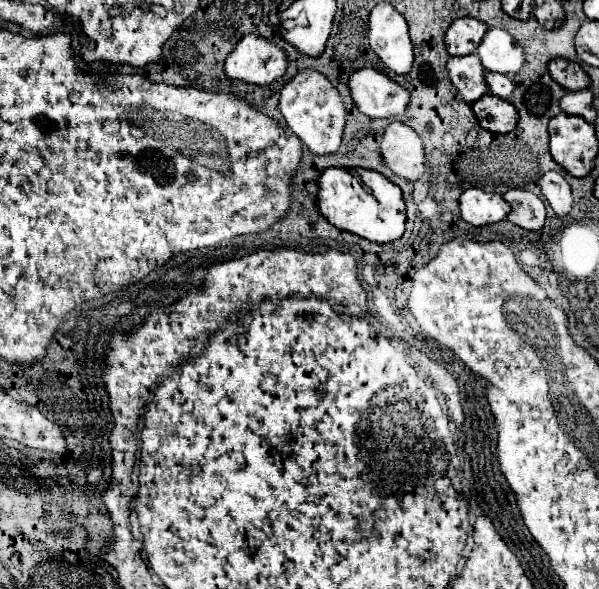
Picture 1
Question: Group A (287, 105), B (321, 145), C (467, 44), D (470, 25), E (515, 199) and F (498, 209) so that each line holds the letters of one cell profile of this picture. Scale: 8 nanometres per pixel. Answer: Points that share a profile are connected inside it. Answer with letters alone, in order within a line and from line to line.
A B
C D
E
F

